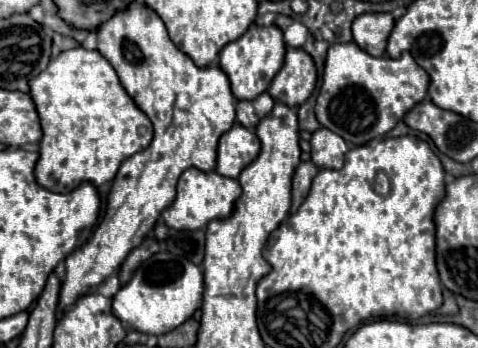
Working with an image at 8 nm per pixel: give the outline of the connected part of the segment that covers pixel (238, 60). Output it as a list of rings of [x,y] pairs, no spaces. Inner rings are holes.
[[[253,23],[245,35],[241,35],[237,41],[227,43],[219,55],[219,67],[227,73],[231,81],[233,95],[237,99],[255,99],[263,91],[269,89],[269,83],[273,81],[273,75],[281,69],[283,57],[285,57],[285,41],[283,41],[283,31],[277,25],[257,25]]]

